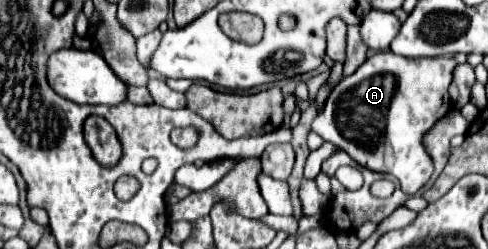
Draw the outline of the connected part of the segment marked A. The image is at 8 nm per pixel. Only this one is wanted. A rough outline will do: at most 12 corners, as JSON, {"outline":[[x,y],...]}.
{"outline":[[371,55],[311,131],[407,195],[453,107],[453,57]]}

